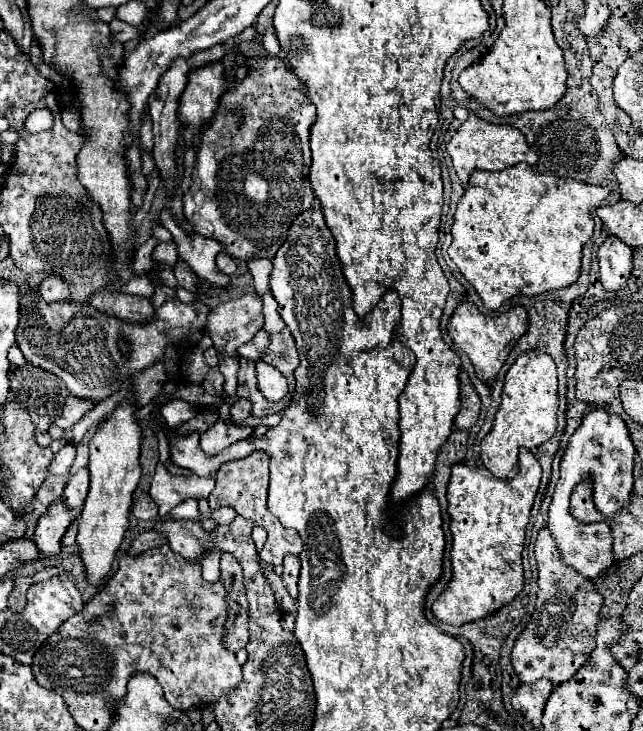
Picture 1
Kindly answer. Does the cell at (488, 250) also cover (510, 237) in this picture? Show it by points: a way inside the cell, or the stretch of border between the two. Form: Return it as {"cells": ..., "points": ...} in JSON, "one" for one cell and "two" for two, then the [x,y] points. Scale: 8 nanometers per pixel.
{"cells":"one","points":[[499,246]]}

